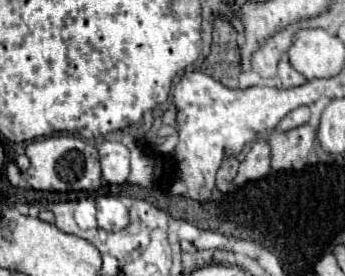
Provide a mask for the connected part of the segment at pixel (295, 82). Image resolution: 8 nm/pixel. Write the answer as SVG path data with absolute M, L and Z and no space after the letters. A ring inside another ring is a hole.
M283 56L281 60L279 60L279 78L281 78L281 84L285 86L285 88L289 88L289 86L299 86L299 84L305 84L307 80L305 80L305 76L303 74L299 74L291 64L289 64L289 60L287 60L287 56Z

